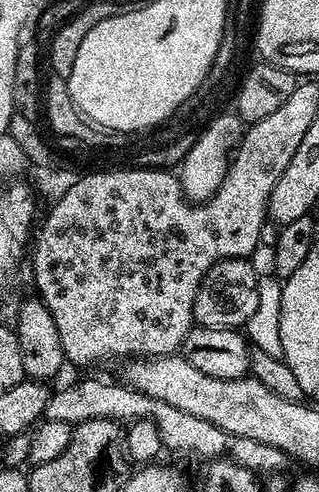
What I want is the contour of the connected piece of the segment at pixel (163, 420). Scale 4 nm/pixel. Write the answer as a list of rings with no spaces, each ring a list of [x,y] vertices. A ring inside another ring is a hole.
[[[79,380],[68,388],[51,392],[47,403],[46,419],[77,425],[86,420],[114,420],[116,422],[134,422],[136,420],[152,420],[161,434],[164,449],[171,452],[188,452],[191,456],[200,456],[203,462],[210,462],[229,453],[230,459],[242,468],[248,468],[256,474],[279,474],[289,464],[289,457],[281,450],[269,446],[265,442],[253,442],[253,438],[230,436],[225,430],[205,422],[205,418],[197,418],[193,414],[185,414],[185,410],[177,410],[177,406],[169,406],[169,402],[161,402],[157,398],[149,398],[136,388],[127,387],[126,383],[110,384],[107,380]]]

